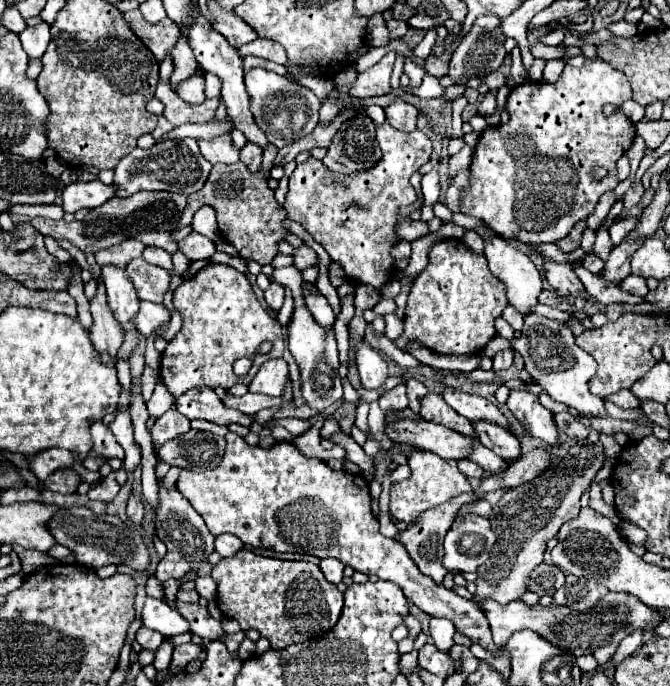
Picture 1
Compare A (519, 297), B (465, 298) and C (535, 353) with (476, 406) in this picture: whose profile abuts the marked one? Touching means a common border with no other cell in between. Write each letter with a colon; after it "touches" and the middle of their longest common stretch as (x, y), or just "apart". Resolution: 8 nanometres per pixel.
A: apart
B: apart
C: apart

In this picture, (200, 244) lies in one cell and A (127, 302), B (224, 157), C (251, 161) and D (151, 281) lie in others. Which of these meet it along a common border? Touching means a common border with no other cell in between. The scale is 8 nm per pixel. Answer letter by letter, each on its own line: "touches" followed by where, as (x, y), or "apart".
A: apart
B: apart
C: apart
D: apart

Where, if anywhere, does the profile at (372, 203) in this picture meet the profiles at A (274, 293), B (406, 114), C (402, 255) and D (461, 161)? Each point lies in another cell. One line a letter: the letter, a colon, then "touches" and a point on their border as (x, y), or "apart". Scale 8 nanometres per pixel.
A: apart
B: touches (399, 129)
C: touches (393, 256)
D: apart

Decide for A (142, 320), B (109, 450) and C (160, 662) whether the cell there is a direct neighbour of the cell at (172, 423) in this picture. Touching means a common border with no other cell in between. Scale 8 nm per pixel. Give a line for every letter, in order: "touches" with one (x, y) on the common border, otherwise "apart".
A: apart
B: apart
C: apart

